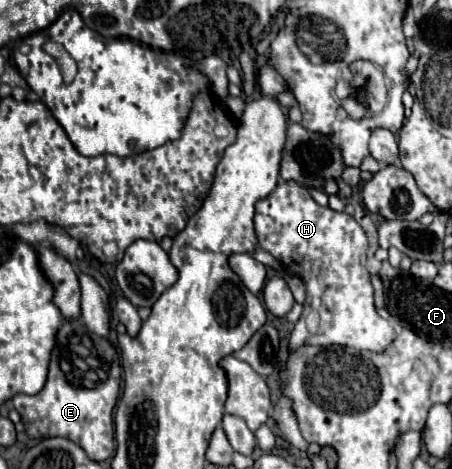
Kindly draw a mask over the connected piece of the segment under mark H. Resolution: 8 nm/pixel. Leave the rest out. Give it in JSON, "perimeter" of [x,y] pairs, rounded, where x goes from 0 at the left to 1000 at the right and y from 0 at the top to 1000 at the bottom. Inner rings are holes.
{"perimeter":[[[619,386],[615,399],[588,424],[575,424],[566,433],[562,480],[566,480],[566,501],[571,501],[575,527],[584,535],[602,539],[615,557],[624,557],[624,565],[633,569],[637,582],[668,591],[668,599],[677,603],[673,676],[664,676],[664,684],[655,689],[655,697],[646,706],[642,748],[655,748],[668,736],[712,736],[712,740],[765,736],[765,740],[796,744],[796,748],[810,744],[810,748],[827,748],[827,753],[850,753],[858,744],[858,736],[867,736],[867,727],[876,723],[876,706],[854,680],[845,680],[832,667],[819,582],[810,578],[814,514],[810,514],[810,497],[783,471],[783,463],[774,463],[770,454],[735,450],[730,441],[708,441],[690,424],[681,403],[664,403],[664,394],[655,394],[650,386]],[[690,663],[704,663],[704,672],[708,672],[708,697],[704,697],[699,714],[681,710],[681,701],[677,701],[677,676]]]}

